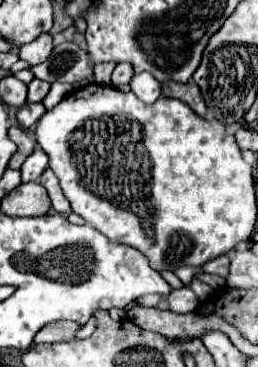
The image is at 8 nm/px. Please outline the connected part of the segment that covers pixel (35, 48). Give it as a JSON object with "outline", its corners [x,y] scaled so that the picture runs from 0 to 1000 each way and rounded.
{"outline":[[[159,93],[159,98],[143,98],[143,109],[128,109],[112,120],[89,120],[74,131],[74,158],[112,169],[120,180],[136,180],[136,174],[159,174],[167,163],[182,163],[198,136],[205,136],[198,93]]]}

